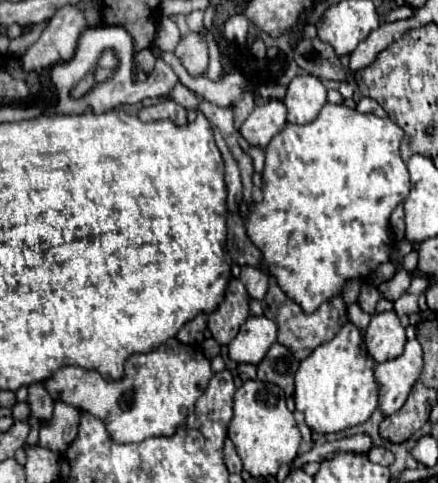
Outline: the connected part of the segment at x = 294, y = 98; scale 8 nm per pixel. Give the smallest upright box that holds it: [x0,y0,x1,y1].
[285,76,327,124]

